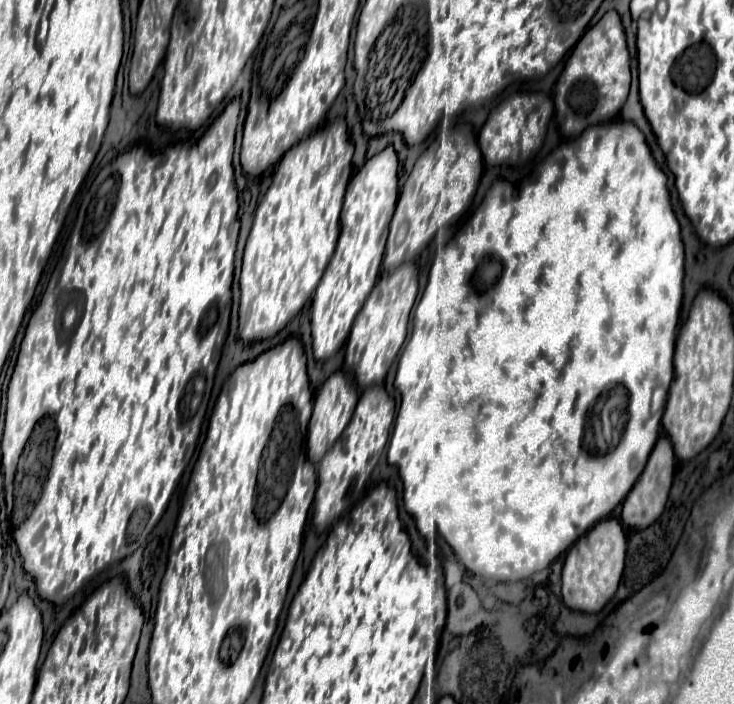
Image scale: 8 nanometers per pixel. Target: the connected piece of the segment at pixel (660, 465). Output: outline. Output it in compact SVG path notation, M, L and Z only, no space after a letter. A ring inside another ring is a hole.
M660 436L658 444L654 444L654 452L650 452L650 460L646 462L642 476L638 478L638 484L634 484L634 488L630 490L630 496L626 496L626 500L622 502L622 522L628 528L646 528L654 520L658 520L658 516L664 510L666 498L668 498L674 466L676 466L674 448L672 448L668 436ZM654 510L656 510L656 514L654 514Z

